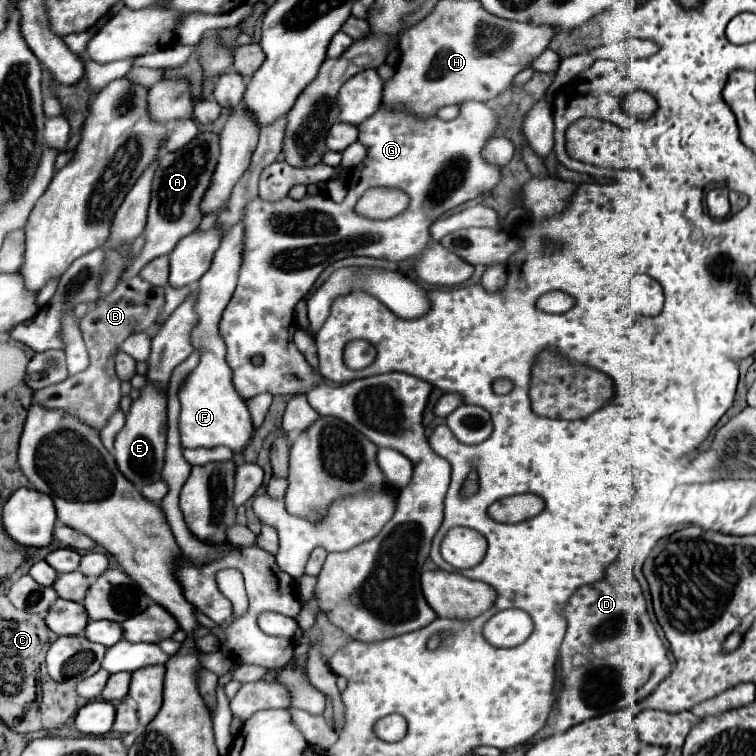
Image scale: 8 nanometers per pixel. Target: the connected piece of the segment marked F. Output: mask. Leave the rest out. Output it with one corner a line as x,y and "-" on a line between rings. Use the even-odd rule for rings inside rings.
237,223
221,241
219,249
215,251
213,263
209,271
199,279
199,299
197,299
197,315
199,323
193,329
193,347
201,351
201,361
195,367
195,371
187,377
187,383
179,391
181,401
181,417
179,417
179,433
181,433
181,445
187,449
213,449
213,447
229,447
233,453
243,453
249,445
249,439
255,431
249,409
245,401
239,397
233,385
233,371
229,369
225,361
227,347
223,339
219,337
219,319
223,309
227,307
235,287
237,287
237,275
243,263
243,225

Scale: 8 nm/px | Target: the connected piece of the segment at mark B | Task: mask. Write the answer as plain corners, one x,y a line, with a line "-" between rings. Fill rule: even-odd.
141,277
127,279
119,283
109,295
103,295
81,319
81,335
89,351
89,367
73,377
67,377
63,383
33,391
33,403
45,409
61,409
71,417
79,419
81,423
89,425
95,431
101,431
109,417
119,409
121,389
119,379
115,375
115,355
119,353
121,343
139,331
147,331
155,325
157,315
165,305
165,291
163,287
155,287
145,283

